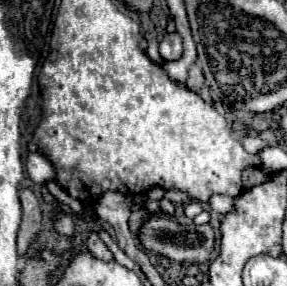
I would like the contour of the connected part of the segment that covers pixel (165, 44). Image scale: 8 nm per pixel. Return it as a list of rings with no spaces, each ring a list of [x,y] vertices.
[[[177,32],[165,34],[165,38],[159,42],[159,54],[167,62],[169,60],[179,60],[181,52],[183,52],[183,46],[181,46],[181,36]]]

